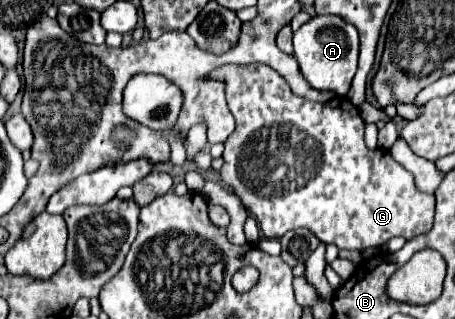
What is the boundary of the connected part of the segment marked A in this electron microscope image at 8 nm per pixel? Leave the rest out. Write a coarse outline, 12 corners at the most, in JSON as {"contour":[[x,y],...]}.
{"contour":[[313,16],[295,60],[315,90],[345,96],[359,36],[339,16]]}

